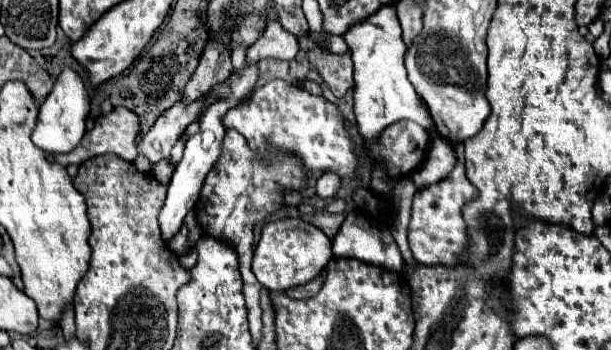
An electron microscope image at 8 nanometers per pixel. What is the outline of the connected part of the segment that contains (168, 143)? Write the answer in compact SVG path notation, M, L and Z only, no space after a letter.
M201 96L195 102L177 102L173 104L173 108L169 108L169 112L163 112L157 122L153 124L153 128L143 136L141 140L141 150L143 154L155 164L159 160L169 158L173 144L181 138L183 130L197 122L201 116L201 110L205 106L205 96Z

